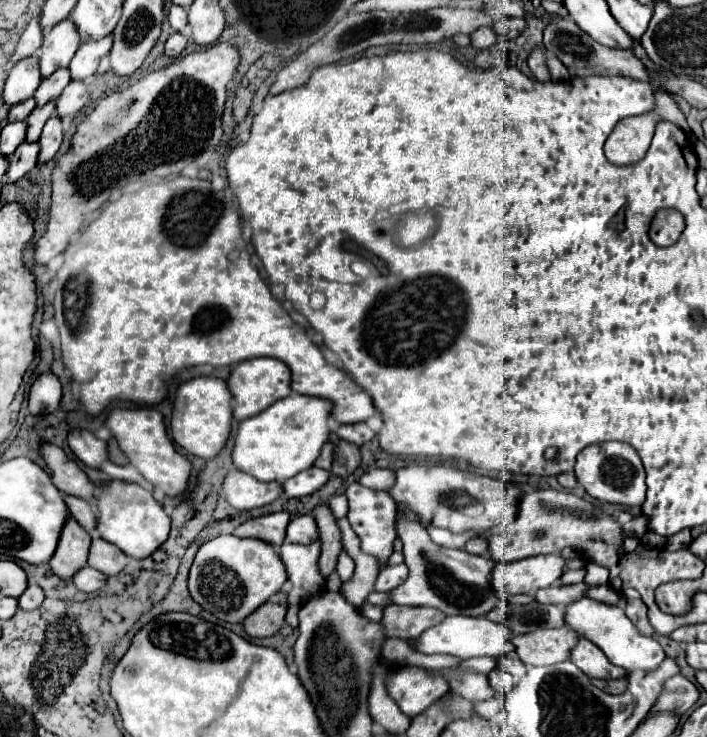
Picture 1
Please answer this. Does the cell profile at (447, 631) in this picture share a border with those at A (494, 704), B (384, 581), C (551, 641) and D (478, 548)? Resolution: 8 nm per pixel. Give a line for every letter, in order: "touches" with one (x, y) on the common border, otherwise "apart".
A: apart
B: apart
C: touches (513, 645)
D: apart

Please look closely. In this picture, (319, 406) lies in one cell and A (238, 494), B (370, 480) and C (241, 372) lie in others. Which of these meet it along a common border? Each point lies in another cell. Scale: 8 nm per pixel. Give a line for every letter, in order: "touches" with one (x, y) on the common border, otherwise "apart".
A: touches (256, 477)
B: apart
C: touches (267, 407)

